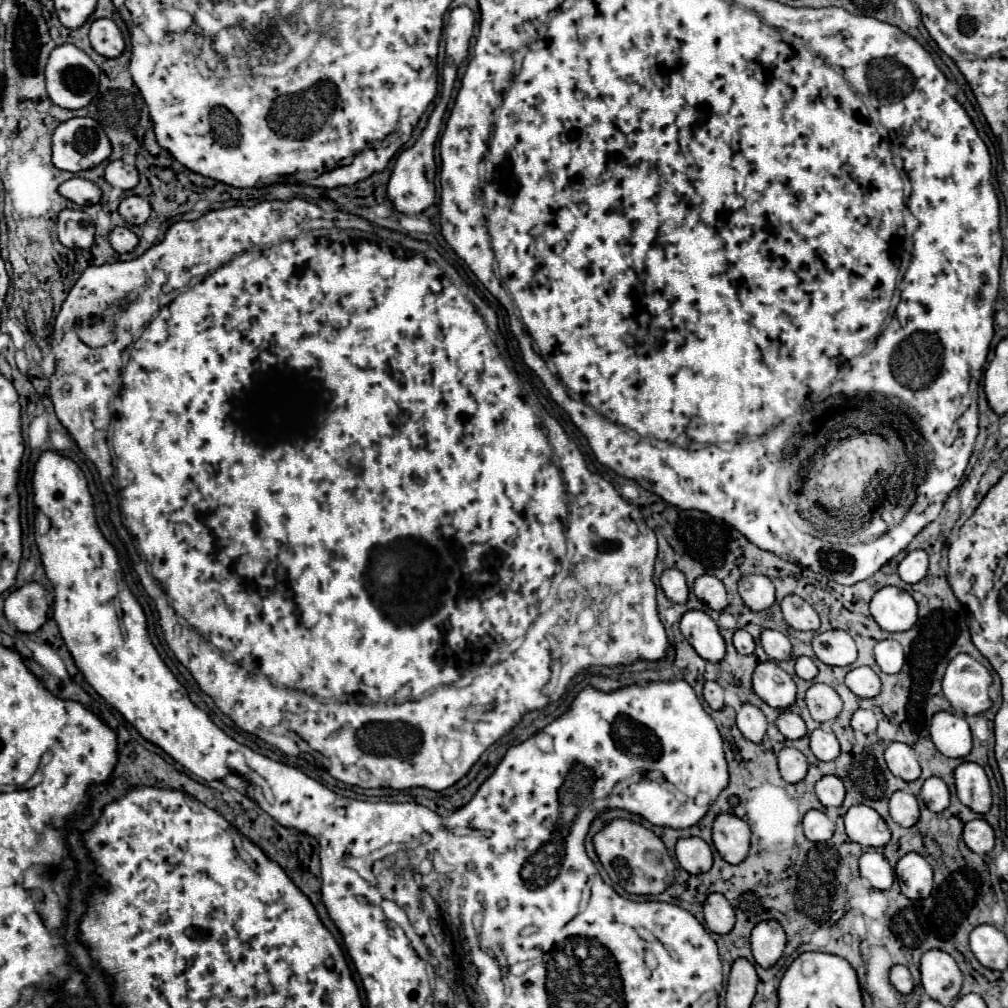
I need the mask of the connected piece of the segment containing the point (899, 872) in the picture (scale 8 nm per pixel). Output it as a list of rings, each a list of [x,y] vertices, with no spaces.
[[[906,854],[896,864],[896,876],[900,882],[900,890],[910,900],[928,898],[934,886],[932,866],[920,854]]]

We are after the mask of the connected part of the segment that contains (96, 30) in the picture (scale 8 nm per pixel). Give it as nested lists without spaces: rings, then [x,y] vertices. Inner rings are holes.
[[[94,20],[90,28],[90,42],[94,50],[106,58],[118,58],[124,52],[124,38],[112,20]]]

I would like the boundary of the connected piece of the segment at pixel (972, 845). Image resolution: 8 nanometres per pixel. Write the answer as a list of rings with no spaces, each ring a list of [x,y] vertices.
[[[984,818],[970,820],[964,826],[964,842],[976,854],[988,854],[994,848],[994,830]]]

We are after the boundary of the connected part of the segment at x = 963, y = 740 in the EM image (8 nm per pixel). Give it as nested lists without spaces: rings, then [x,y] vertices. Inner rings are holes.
[[[938,712],[930,724],[932,742],[948,758],[964,758],[972,750],[968,722],[950,712]]]

